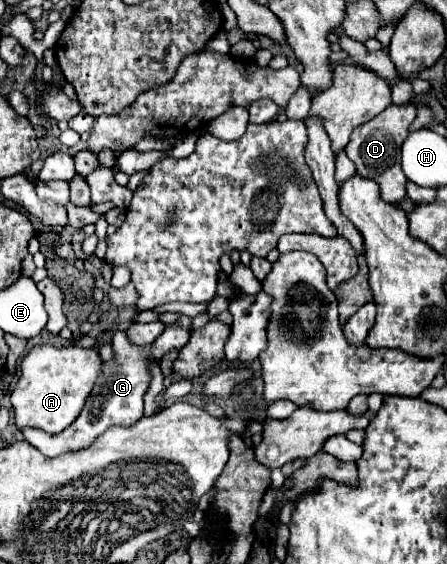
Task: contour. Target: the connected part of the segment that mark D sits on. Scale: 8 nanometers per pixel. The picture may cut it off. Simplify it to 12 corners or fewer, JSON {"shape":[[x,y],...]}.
{"shape":[[391,104],[357,126],[345,146],[357,174],[383,200],[401,202],[401,144],[415,104]]}

